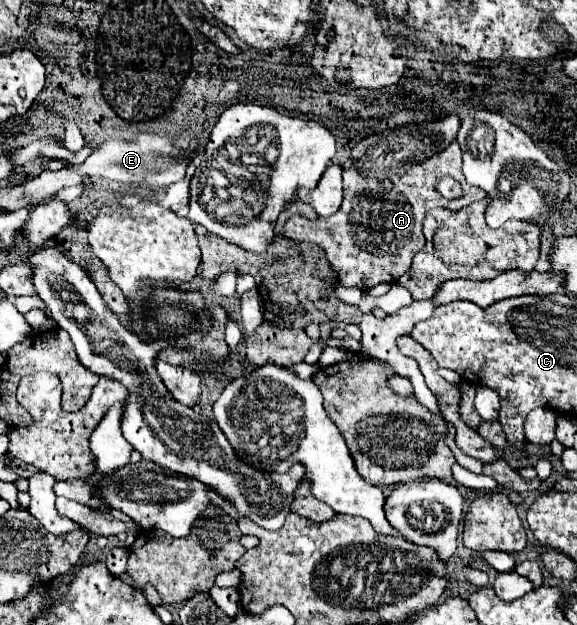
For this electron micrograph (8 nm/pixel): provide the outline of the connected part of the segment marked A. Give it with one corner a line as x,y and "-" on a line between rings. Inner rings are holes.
452,142
446,150
431,156
426,159
426,162
412,166
412,170
408,170
406,174
394,176
394,180
392,178
374,180
374,178
362,176
354,166
346,166
346,168
342,166
342,170
344,170
344,200
354,202
354,198
346,198
348,186
362,186
362,190
366,190
366,196
360,198
362,204
340,208
330,218
318,216
316,220
308,220
300,214
294,214
284,224
282,234
294,242
308,241
321,246
332,270
338,274
338,281
344,286
360,286
362,290
372,288
380,282
398,280
410,270
414,254
418,254
426,242
422,234
422,220
428,210
438,206
458,210
486,196
482,188
466,182
462,174
462,152
458,148
458,142
-
442,176
452,176
454,180
460,182
462,186
460,198
446,200
438,196
436,184
-
436,198
442,198
442,200
436,202

